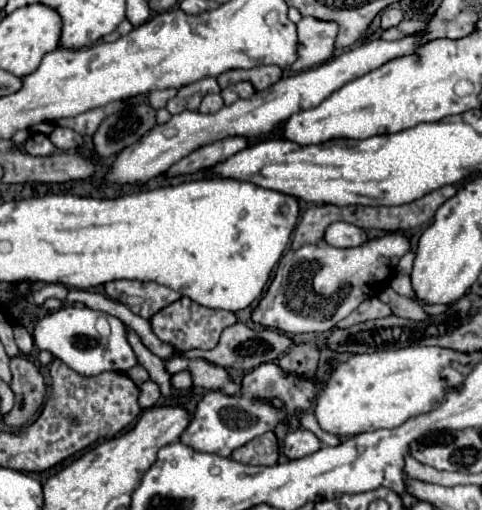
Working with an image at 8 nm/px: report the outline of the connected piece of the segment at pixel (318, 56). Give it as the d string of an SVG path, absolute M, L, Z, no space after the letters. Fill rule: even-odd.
M302 17L298 27L298 59L290 65L292 71L304 71L328 61L334 53L334 39L338 25Z

